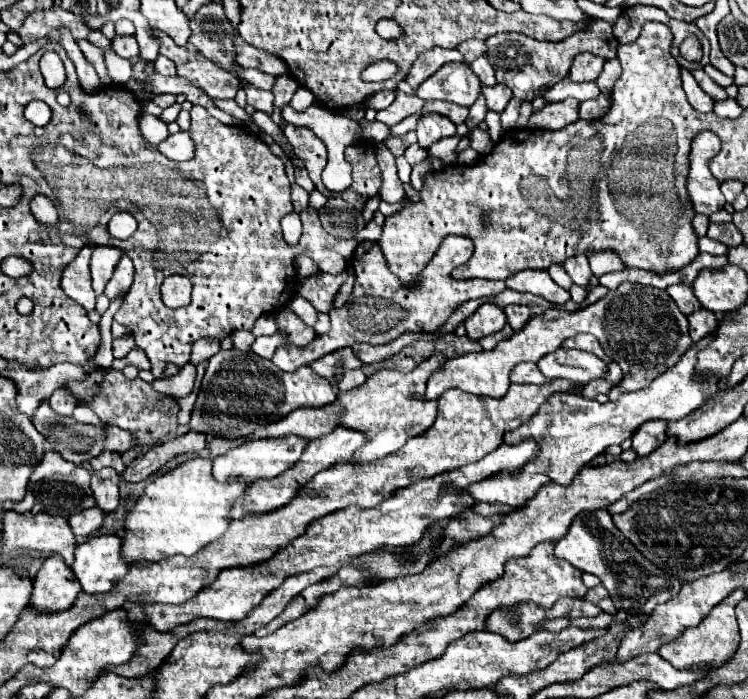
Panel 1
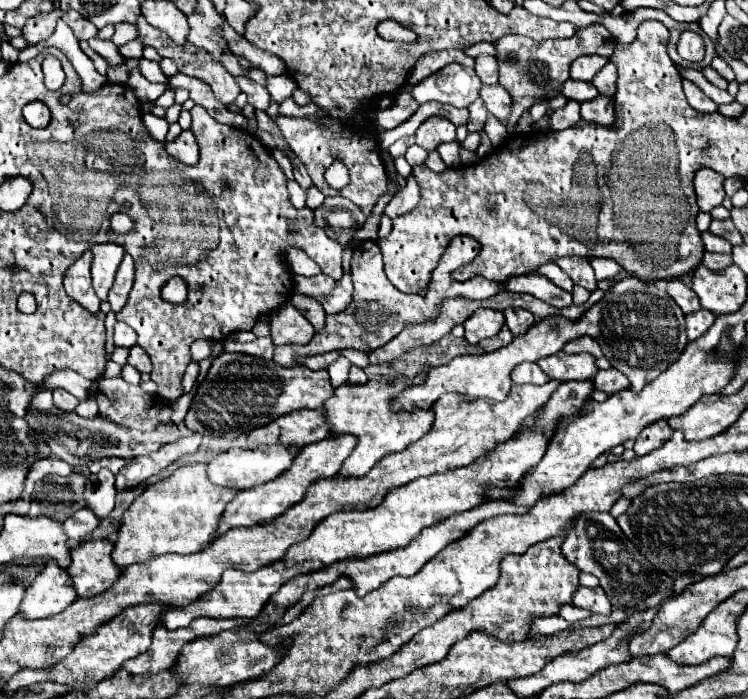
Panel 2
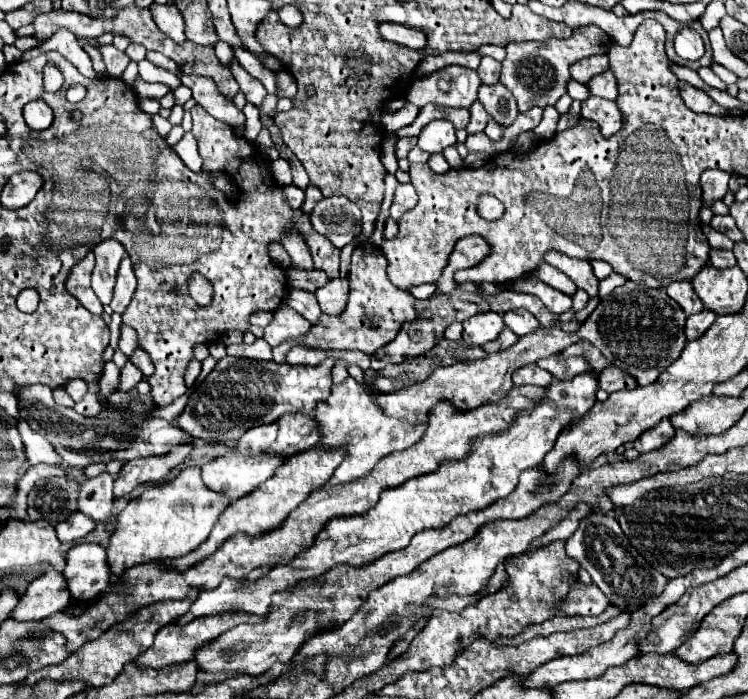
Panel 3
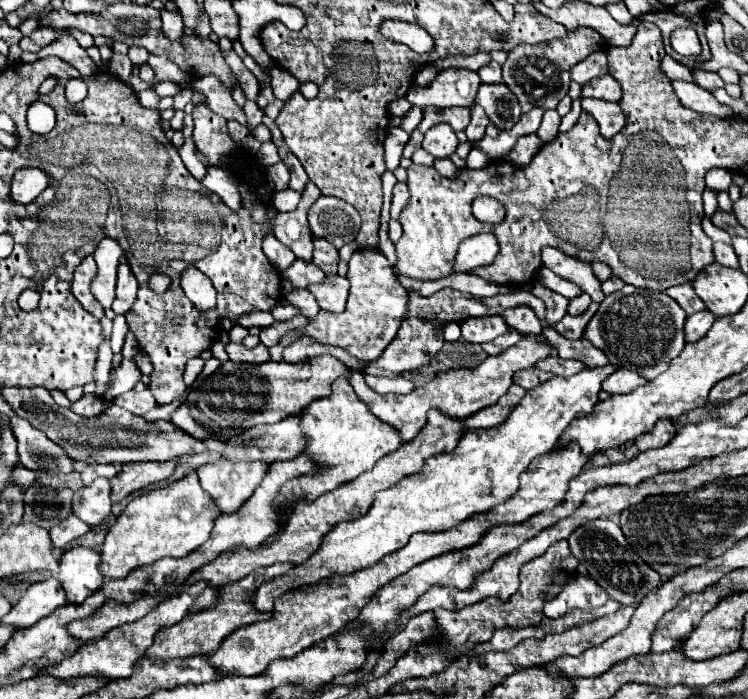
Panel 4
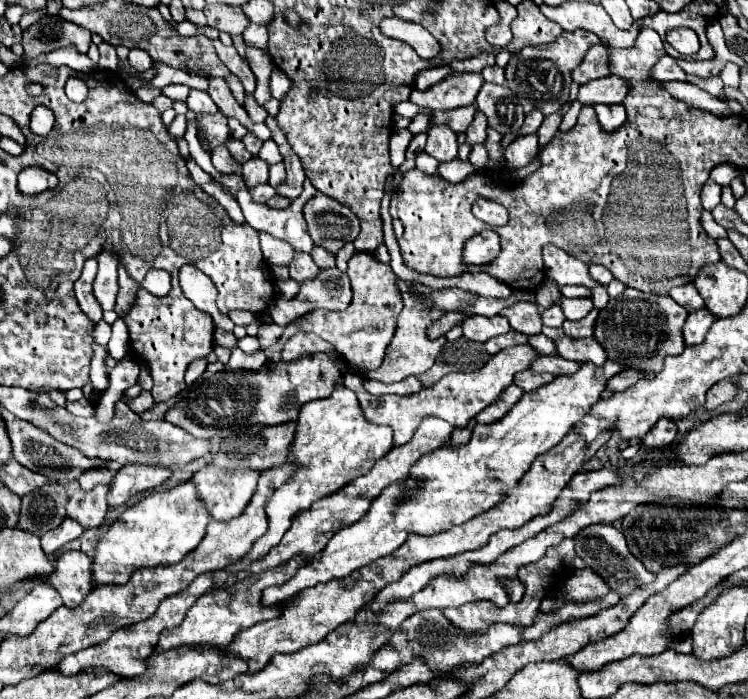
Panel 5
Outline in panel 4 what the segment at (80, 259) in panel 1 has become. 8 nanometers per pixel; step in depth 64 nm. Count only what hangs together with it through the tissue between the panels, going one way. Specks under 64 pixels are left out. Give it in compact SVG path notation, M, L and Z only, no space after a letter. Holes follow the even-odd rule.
M86 256L82 260L82 264L74 270L74 280L72 280L72 294L76 296L76 300L96 318L104 316L104 308L100 308L98 300L92 296L90 292L90 282L92 276L96 276L96 262L92 256Z

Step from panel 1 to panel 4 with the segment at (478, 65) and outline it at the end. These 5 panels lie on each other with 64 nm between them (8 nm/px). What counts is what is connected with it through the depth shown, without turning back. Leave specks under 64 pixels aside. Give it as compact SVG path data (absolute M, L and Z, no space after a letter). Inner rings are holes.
M492 60L492 62L488 62L484 68L480 68L478 76L480 76L482 82L486 82L486 84L498 84L498 82L502 82L502 68L500 68L498 62Z

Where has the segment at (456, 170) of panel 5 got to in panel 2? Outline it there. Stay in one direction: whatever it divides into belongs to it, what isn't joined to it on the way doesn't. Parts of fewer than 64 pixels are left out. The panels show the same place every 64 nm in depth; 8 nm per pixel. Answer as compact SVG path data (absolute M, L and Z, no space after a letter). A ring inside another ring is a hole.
M436 151L429 152L425 165L432 171L440 173L443 172L447 166Z

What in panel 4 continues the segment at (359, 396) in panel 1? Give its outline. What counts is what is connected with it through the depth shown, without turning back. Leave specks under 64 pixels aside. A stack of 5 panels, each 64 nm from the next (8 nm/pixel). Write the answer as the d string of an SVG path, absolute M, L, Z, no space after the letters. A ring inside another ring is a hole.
M340 378L332 384L332 394L324 400L314 400L308 408L302 412L302 430L308 438L306 454L320 466L318 474L306 474L292 482L288 482L278 500L276 506L284 508L290 506L292 500L314 500L332 488L338 488L344 482L354 480L356 476L368 472L382 456L398 450L406 442L402 440L400 432L392 428L390 424L380 422L380 418L372 416L368 412L368 406L362 404L362 400L356 396L354 388L350 386L348 378Z

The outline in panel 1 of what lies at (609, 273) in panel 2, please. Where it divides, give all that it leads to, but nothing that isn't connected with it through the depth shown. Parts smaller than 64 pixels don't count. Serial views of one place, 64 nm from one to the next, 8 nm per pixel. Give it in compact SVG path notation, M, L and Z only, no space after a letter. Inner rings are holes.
M592 252L588 254L588 260L594 276L602 276L606 272L616 272L626 268L626 264L620 260L620 256L616 256L616 252Z

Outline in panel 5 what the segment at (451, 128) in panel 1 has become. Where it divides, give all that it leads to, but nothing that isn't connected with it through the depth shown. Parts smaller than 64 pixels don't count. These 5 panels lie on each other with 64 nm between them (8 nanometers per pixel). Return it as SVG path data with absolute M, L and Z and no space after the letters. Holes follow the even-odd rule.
M434 126L428 130L428 142L424 148L438 162L448 162L456 158L458 140L456 134L448 126Z

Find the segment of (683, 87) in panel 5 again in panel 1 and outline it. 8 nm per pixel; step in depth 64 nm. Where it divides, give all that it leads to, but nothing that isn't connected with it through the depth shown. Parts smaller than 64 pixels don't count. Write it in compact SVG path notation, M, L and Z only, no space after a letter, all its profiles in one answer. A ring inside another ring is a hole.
M682 70L682 82L684 82L684 92L688 96L688 102L698 110L698 112L712 112L714 108L714 100L712 96L708 96L700 84L696 84L692 72Z

